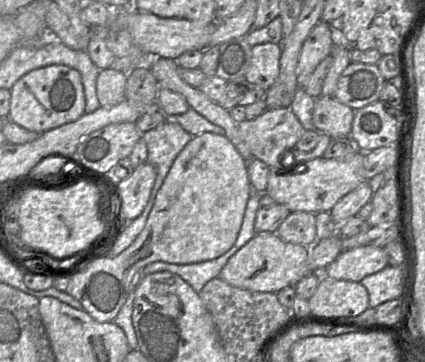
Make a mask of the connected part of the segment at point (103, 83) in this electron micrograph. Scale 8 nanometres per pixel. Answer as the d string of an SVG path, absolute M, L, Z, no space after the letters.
M112 67L101 69L96 82L100 106L111 107L125 100L126 81L127 73Z

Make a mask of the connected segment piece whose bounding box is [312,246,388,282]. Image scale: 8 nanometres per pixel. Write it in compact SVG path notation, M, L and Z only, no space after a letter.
M361 246L343 250L323 272L312 272L337 279L361 282L366 276L375 274L388 266L383 247Z

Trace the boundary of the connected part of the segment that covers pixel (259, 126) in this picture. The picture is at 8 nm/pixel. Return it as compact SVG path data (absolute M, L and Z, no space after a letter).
M291 108L267 109L254 120L244 120L238 124L240 134L252 156L266 163L269 168L279 167L280 159L286 155L287 147L294 149L306 131Z

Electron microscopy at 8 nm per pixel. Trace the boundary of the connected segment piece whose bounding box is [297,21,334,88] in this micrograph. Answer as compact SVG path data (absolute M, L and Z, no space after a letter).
M320 21L302 46L297 65L298 88L305 88L316 67L330 55L333 45L329 25Z

